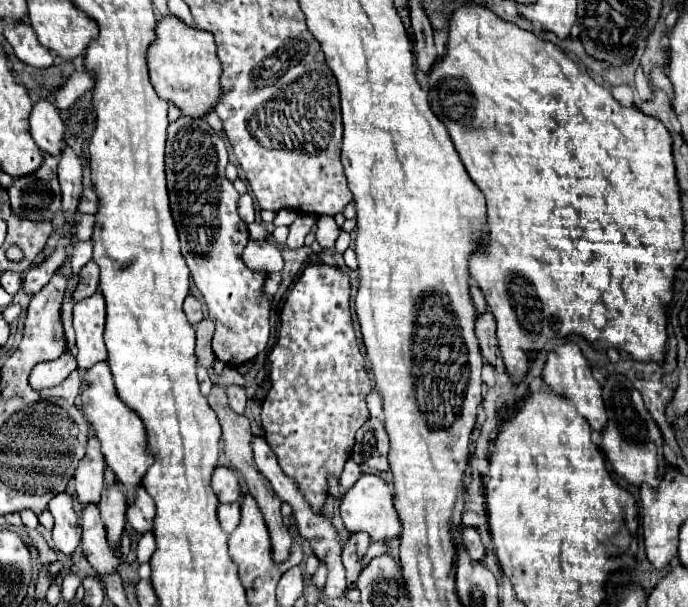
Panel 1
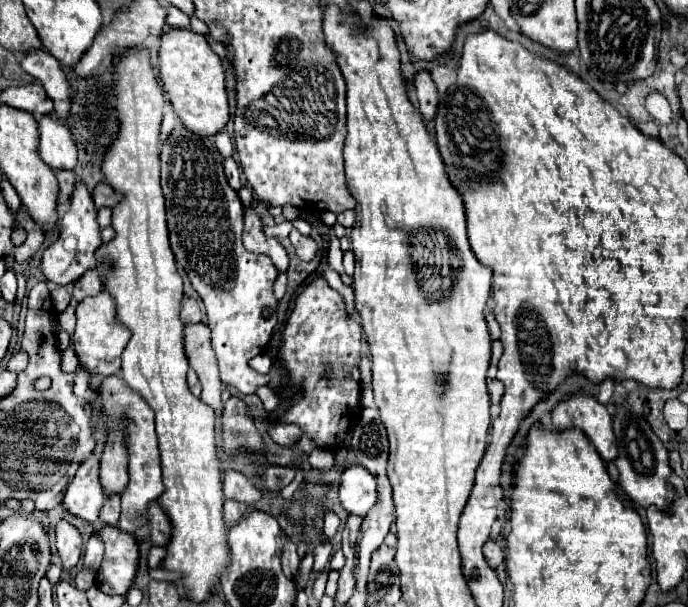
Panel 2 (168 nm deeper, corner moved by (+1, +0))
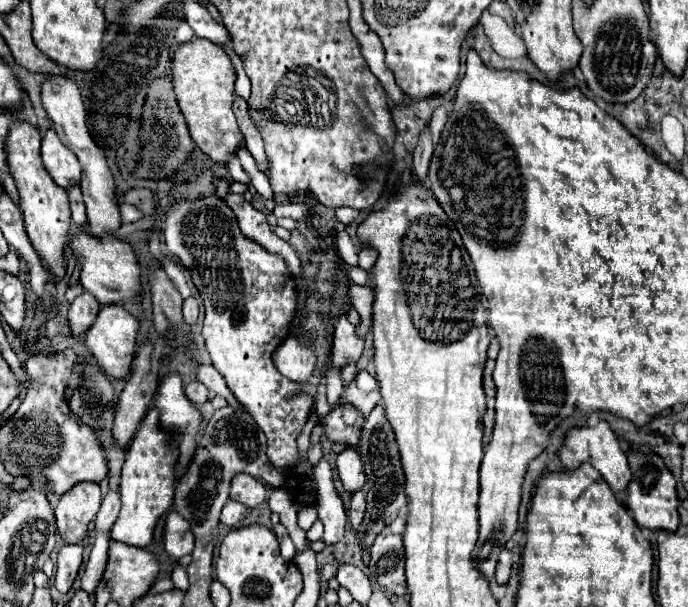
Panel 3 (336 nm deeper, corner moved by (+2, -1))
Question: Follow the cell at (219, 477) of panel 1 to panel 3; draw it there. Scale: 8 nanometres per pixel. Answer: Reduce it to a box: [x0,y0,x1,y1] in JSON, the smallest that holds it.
[230,475,266,507]

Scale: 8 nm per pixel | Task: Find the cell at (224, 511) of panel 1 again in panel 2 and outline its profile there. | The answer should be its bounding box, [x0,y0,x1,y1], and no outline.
[223,500,245,524]

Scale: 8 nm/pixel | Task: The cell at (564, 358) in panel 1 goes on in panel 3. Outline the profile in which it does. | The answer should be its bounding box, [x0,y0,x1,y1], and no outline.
[560,421,632,493]

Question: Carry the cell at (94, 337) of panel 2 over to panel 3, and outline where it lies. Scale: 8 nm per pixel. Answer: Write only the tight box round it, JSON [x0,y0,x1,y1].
[84,305,140,379]

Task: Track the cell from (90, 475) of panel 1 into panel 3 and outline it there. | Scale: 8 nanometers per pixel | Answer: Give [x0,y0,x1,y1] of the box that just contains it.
[56,483,100,543]

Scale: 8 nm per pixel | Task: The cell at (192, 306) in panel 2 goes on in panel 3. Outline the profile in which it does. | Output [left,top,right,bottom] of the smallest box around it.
[182,297,198,325]

